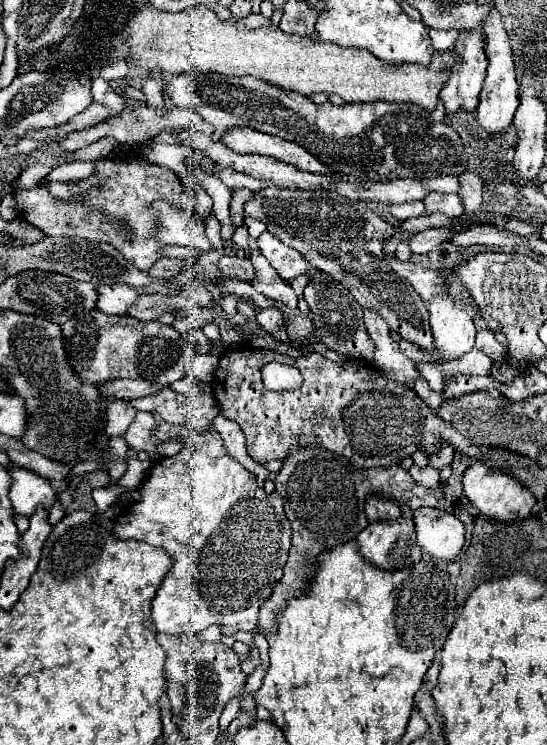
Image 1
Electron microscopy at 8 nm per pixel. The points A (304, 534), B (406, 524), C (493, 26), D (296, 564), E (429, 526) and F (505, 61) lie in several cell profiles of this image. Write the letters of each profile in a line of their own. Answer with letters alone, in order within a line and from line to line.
A D
B
C F
E

